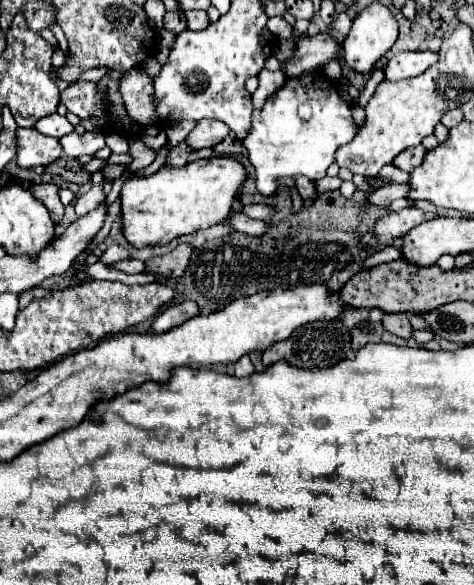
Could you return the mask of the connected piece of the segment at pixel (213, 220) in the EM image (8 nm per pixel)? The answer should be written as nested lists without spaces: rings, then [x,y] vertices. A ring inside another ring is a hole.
[[[227,156],[195,160],[181,168],[163,166],[159,172],[145,178],[127,178],[121,190],[123,232],[127,242],[135,248],[165,246],[173,238],[221,224],[231,214],[231,206],[241,194],[245,180],[245,166]]]

